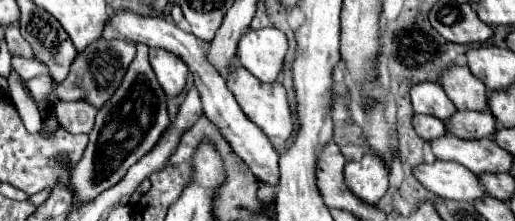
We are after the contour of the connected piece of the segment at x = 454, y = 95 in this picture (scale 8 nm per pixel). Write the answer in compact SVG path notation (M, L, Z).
M448 65L448 69L440 77L440 85L446 91L446 95L452 99L456 109L466 111L484 111L488 103L488 89L486 85L476 79L468 67L460 65Z

